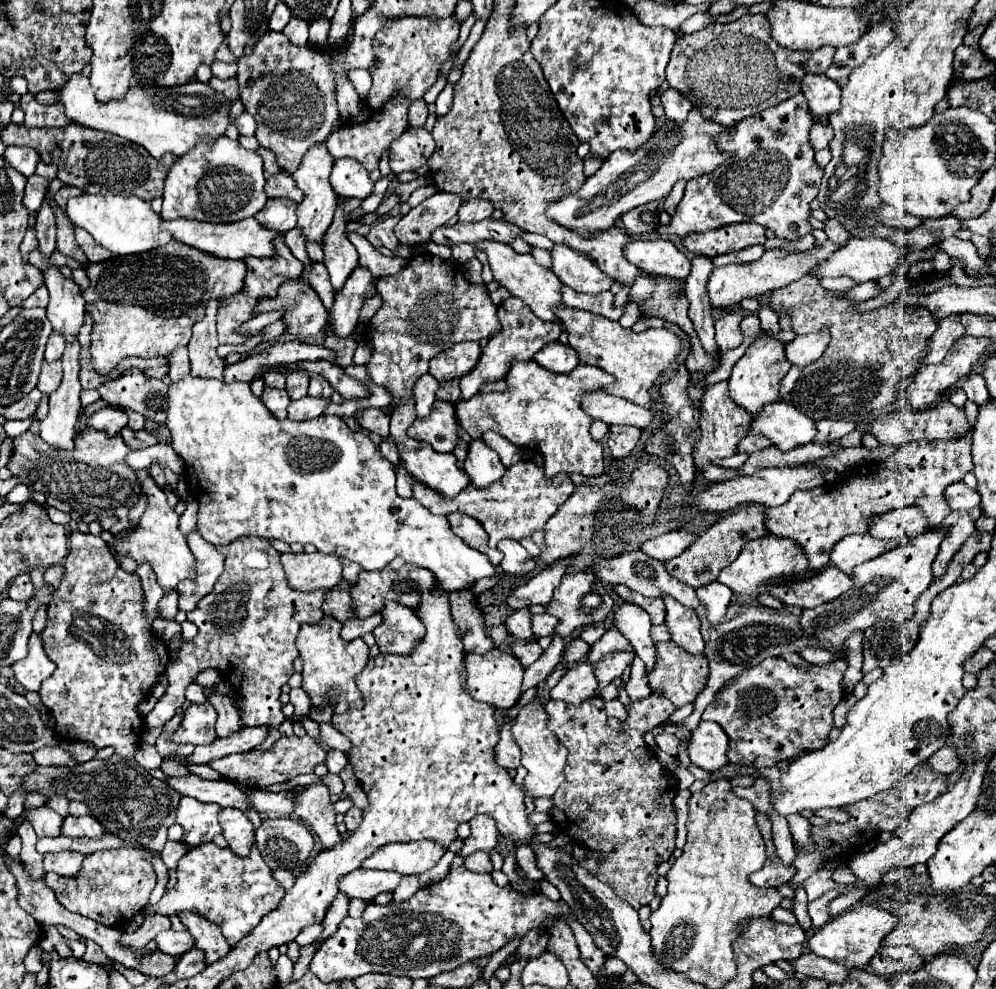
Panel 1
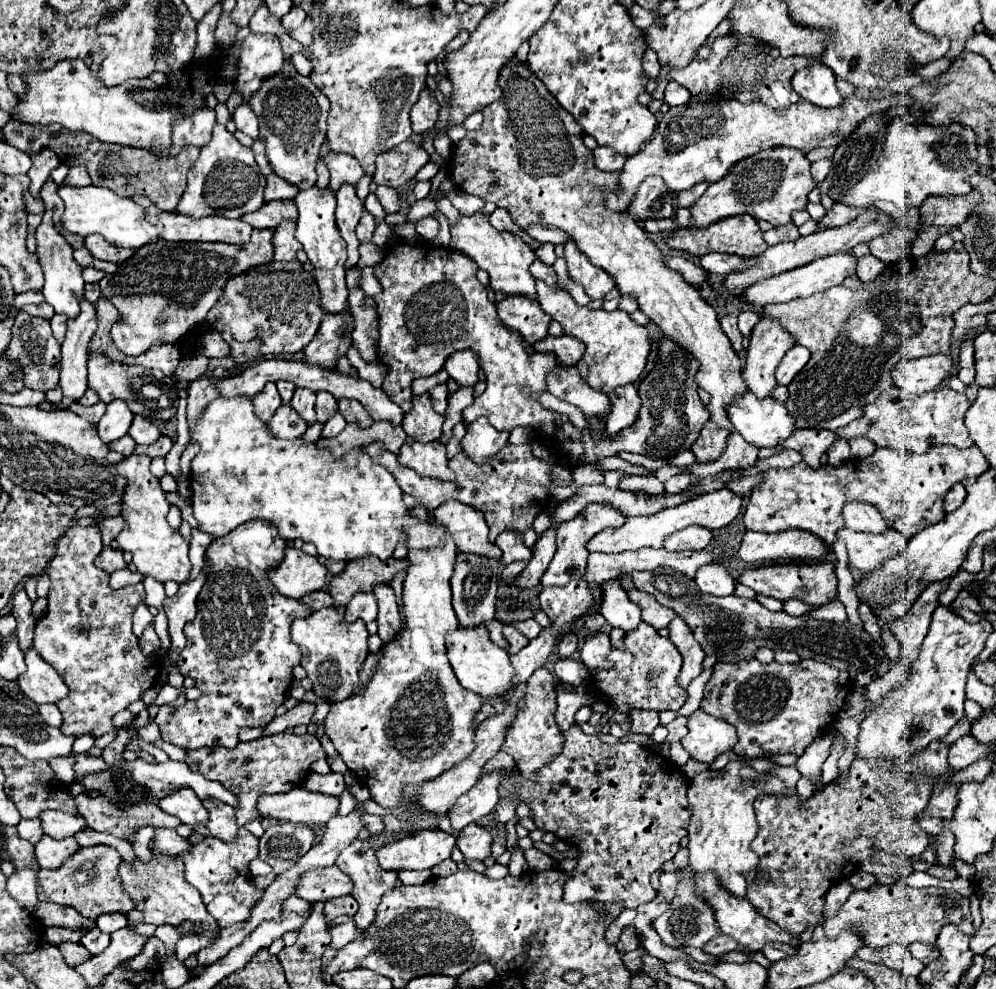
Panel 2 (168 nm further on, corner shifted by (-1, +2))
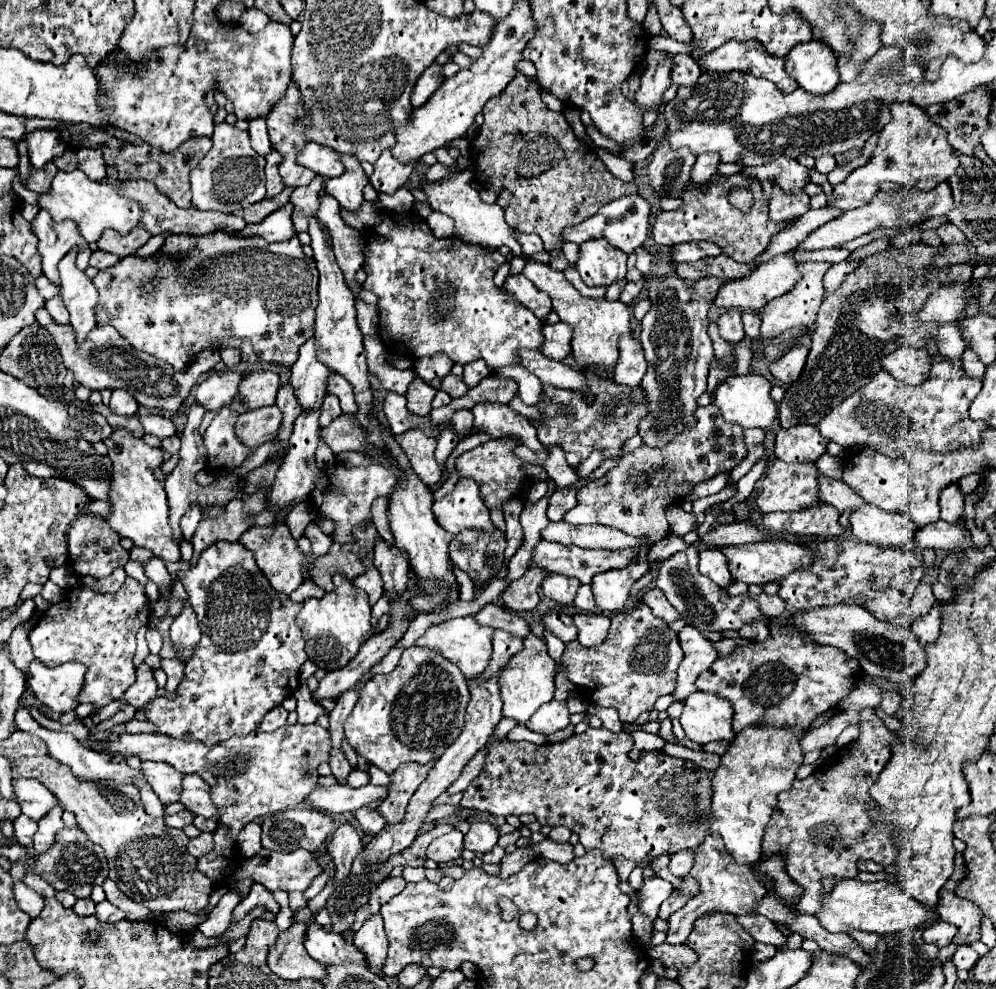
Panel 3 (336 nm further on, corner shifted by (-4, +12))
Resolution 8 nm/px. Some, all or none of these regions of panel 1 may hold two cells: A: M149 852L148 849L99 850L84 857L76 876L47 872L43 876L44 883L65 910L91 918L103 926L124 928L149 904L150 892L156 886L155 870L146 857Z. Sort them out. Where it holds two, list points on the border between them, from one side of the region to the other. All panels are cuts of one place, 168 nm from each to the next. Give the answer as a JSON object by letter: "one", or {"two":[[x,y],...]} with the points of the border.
{"A":"one"}

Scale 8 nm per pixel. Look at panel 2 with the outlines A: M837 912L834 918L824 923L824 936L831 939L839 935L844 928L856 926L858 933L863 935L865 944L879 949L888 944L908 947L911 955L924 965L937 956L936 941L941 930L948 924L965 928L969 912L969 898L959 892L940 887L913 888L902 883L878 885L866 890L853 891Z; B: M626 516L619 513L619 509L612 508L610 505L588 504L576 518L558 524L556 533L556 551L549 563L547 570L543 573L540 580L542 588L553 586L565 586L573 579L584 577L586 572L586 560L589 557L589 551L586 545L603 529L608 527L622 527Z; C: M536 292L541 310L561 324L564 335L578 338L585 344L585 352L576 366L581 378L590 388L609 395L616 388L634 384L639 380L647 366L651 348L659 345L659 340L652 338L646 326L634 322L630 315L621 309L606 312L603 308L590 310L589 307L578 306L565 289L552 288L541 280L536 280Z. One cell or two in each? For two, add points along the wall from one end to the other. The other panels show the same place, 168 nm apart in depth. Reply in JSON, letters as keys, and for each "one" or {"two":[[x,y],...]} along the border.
{"A":{"two":[[935,945],[915,941],[907,946]]},"B":"one","C":"one"}

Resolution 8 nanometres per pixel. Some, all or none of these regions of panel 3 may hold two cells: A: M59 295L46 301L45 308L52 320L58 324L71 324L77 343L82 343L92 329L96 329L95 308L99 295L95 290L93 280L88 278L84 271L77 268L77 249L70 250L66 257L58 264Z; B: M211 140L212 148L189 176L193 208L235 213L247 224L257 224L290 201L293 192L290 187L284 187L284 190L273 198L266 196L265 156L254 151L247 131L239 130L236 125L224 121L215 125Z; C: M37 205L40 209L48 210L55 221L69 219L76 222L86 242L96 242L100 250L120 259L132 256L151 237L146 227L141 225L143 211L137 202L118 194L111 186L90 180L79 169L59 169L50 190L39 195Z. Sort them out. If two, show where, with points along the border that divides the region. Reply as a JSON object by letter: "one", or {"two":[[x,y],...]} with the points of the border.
{"A":{"two":[[59,295],[67,311],[69,323]]},"B":{"two":[[266,197],[250,205],[234,212]]},"C":{"two":[[140,225],[124,234],[107,228],[97,242]]}}

